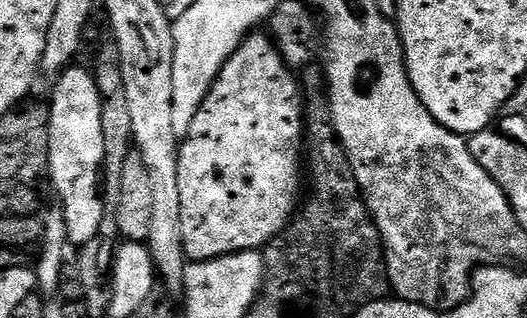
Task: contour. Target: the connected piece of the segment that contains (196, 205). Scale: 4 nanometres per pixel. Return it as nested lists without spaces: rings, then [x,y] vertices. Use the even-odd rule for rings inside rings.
[[[250,34],[237,48],[237,52],[223,66],[217,76],[212,90],[207,94],[203,106],[199,106],[199,114],[195,114],[195,122],[191,122],[191,130],[179,144],[179,206],[183,206],[183,246],[185,255],[190,261],[217,260],[220,256],[229,256],[233,252],[251,252],[264,249],[270,240],[274,240],[288,226],[295,215],[299,197],[303,192],[303,137],[307,131],[305,126],[306,105],[303,103],[303,88],[295,77],[294,69],[285,63],[285,59],[277,53],[268,35]]]

